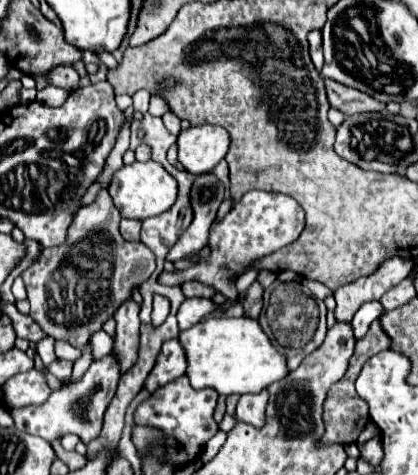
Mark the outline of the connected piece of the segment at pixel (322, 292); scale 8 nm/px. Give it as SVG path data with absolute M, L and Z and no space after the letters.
M303 278L303 280L301 280L301 284L303 284L303 286L307 286L307 288L315 294L315 298L319 298L319 300L325 300L327 296L331 296L331 294L333 294L325 284L315 282L315 280L307 280L307 278Z

